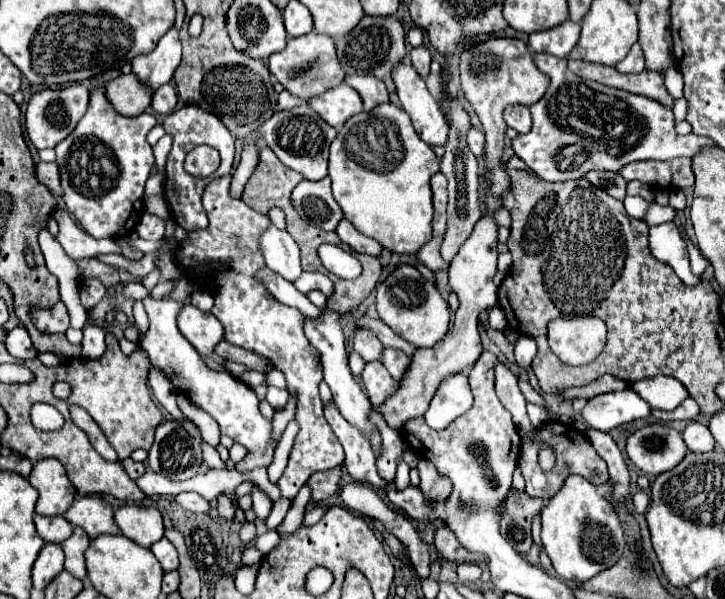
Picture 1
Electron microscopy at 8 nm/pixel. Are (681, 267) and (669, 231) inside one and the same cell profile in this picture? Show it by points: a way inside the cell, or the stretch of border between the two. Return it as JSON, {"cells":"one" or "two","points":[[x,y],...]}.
{"cells":"one","points":[[670,248]]}

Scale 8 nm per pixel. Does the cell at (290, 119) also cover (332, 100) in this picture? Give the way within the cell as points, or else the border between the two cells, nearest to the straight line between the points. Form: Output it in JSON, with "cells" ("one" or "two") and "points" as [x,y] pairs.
{"cells":"two","points":[[308,102],[318,113],[318,116],[323,118],[337,131]]}

